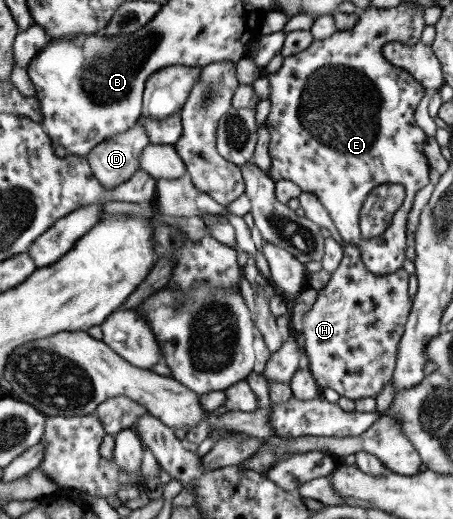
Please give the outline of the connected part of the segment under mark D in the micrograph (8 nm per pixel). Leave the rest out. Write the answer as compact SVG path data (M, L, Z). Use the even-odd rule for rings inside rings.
M134 123L122 134L97 144L85 159L97 182L105 188L113 188L139 170L139 154L149 144L143 124Z

